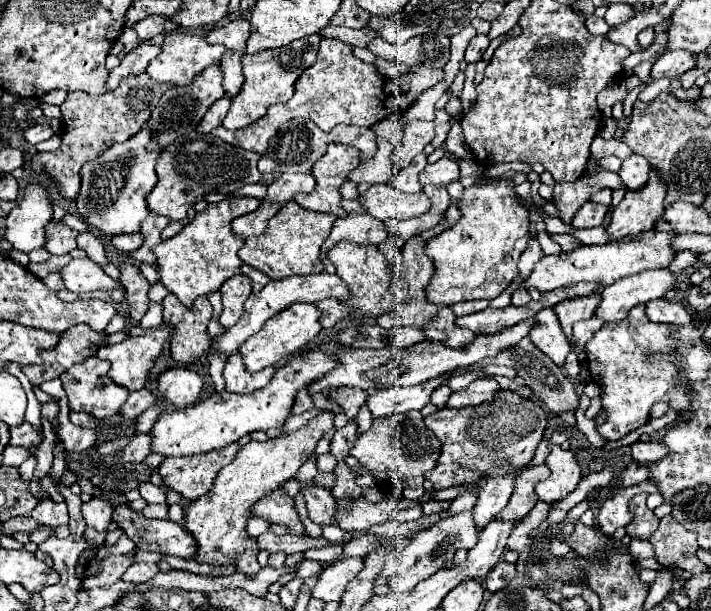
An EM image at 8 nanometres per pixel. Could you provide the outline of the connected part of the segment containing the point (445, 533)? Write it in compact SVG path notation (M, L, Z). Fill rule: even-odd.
M466 510L458 516L448 516L440 522L436 522L432 528L420 532L406 550L402 552L390 552L388 554L388 560L384 564L384 570L382 574L388 578L388 586L396 592L402 592L402 590L412 590L420 580L432 576L436 570L440 570L442 562L444 560L450 560L454 556L456 550L464 548L464 550L470 550L476 546L476 540L478 540L478 532L476 530L476 522L472 520L472 510Z

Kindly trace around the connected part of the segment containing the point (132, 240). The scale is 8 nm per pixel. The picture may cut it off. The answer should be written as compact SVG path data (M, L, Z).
M138 232L138 234L128 234L128 236L112 236L110 242L112 242L112 246L114 246L116 250L128 254L128 252L134 252L136 248L140 248L140 244L144 242L144 238L142 238L142 234Z

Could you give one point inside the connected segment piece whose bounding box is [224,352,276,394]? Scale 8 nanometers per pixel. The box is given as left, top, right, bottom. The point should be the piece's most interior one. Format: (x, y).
(238, 379)

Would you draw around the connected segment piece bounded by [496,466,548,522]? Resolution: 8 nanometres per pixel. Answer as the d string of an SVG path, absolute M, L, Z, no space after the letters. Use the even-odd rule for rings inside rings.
M536 466L536 468L524 468L516 480L514 492L510 496L510 502L506 504L506 510L496 516L498 520L508 520L508 522L518 522L522 520L536 504L538 496L534 492L534 486L548 476L546 466Z

